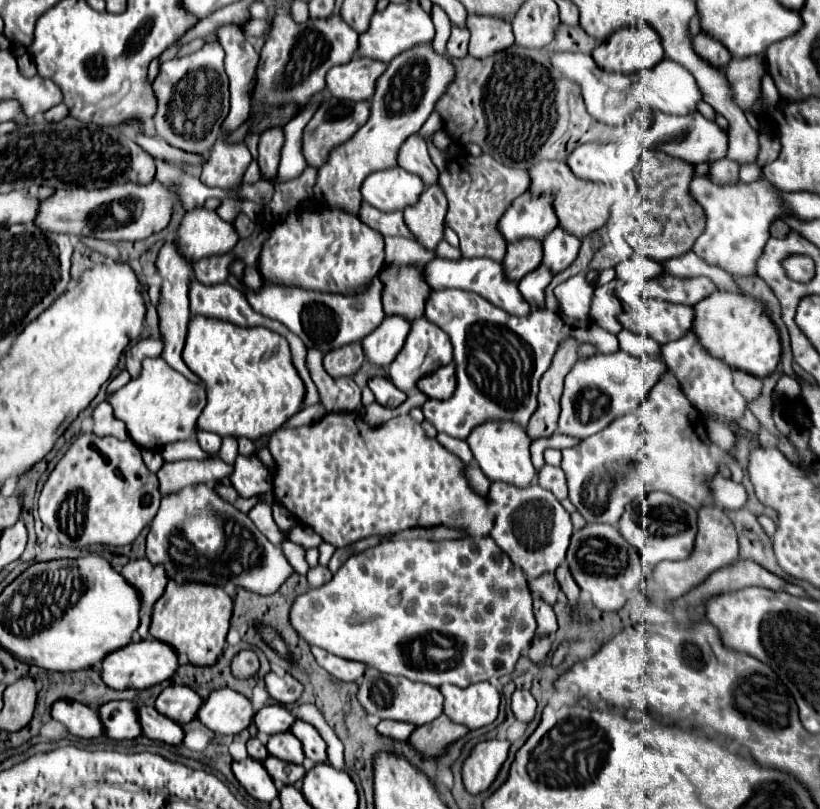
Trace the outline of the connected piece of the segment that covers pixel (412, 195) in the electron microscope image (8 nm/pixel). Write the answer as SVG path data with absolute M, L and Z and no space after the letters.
M392 167L390 171L376 171L374 175L368 175L362 183L364 201L378 211L404 211L408 205L414 205L422 193L422 181L416 175L410 175L408 171L402 171L402 167Z

